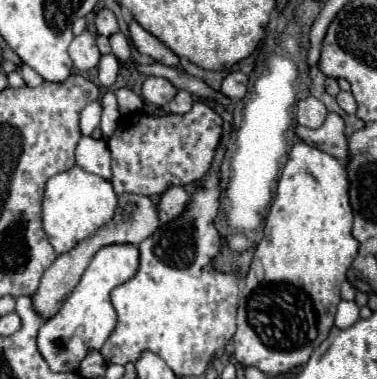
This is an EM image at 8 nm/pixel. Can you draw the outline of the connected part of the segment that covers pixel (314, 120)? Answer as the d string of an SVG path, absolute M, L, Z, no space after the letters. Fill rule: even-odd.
M308 96L304 100L298 102L298 112L296 112L296 120L300 126L306 126L306 128L320 128L324 124L324 118L326 118L328 110L324 108L324 104L314 98L314 96Z

